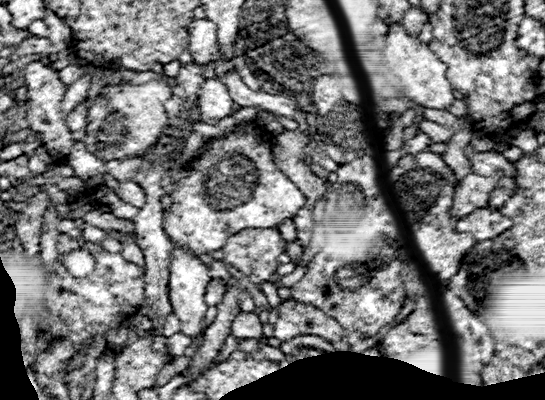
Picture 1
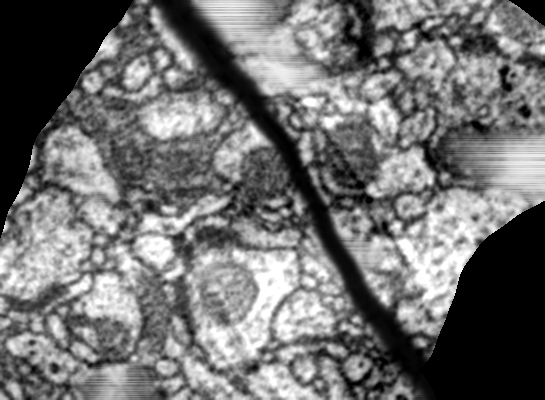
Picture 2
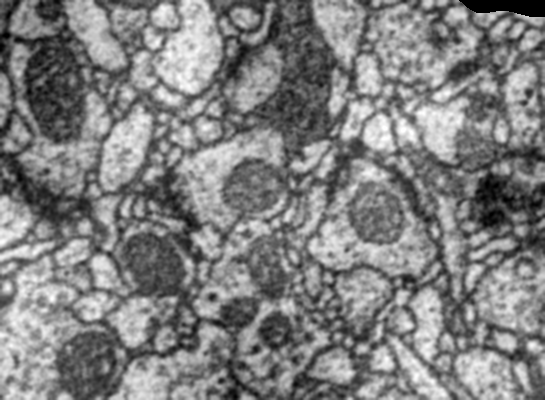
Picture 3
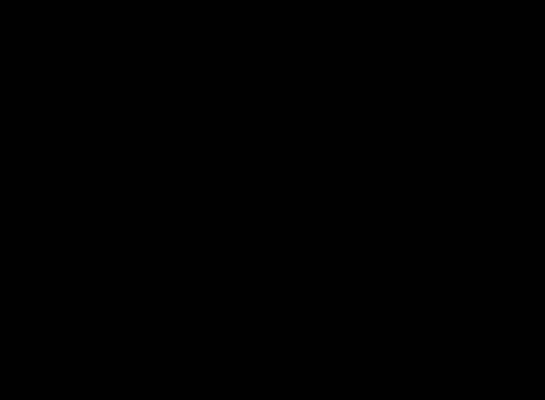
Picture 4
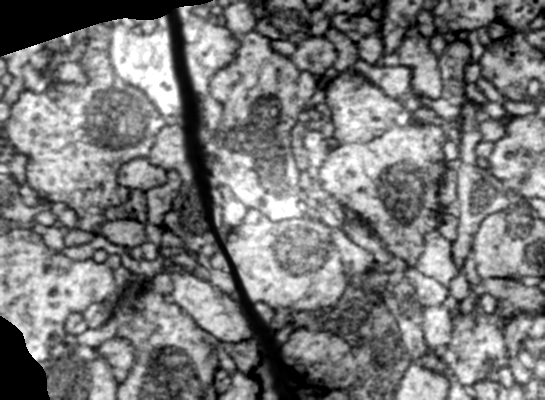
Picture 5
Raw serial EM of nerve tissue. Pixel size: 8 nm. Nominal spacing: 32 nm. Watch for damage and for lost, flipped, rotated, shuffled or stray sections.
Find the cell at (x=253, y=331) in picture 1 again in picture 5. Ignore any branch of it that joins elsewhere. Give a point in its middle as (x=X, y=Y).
(x=369, y=48)

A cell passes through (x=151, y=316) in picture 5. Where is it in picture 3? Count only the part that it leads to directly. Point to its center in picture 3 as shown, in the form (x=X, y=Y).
(x=52, y=89)

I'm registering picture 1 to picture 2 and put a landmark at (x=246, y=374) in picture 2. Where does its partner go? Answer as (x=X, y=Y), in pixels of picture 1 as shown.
(x=181, y=256)

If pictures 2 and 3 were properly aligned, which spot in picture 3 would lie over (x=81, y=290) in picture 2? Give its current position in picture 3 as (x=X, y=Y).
(x=444, y=97)

